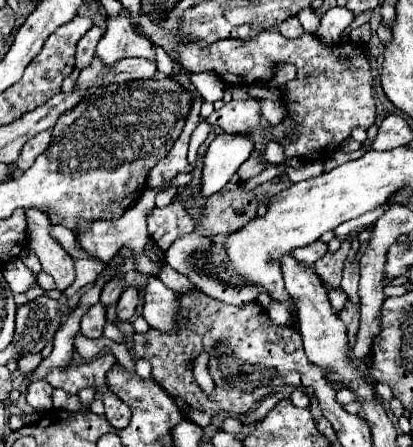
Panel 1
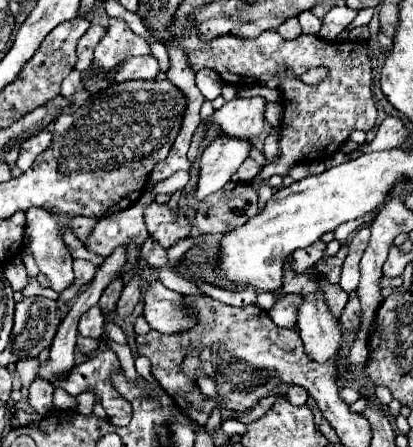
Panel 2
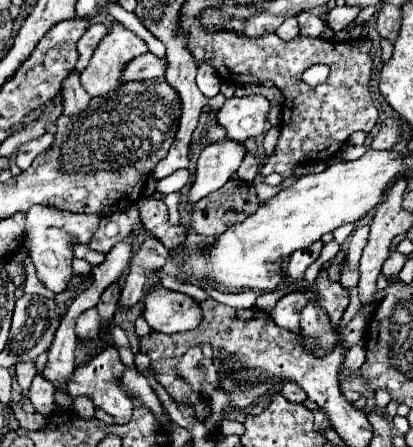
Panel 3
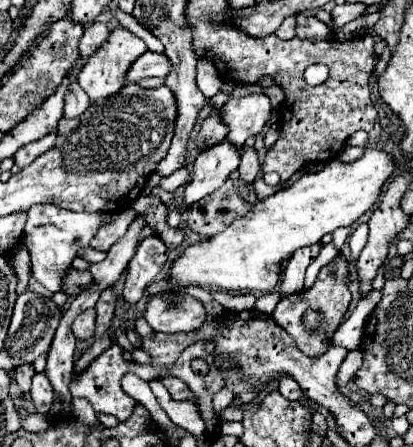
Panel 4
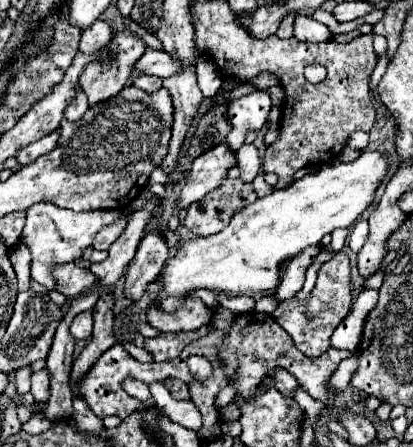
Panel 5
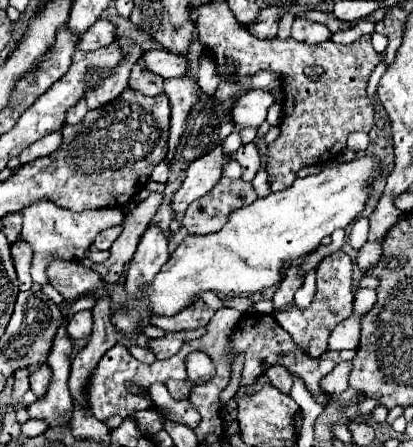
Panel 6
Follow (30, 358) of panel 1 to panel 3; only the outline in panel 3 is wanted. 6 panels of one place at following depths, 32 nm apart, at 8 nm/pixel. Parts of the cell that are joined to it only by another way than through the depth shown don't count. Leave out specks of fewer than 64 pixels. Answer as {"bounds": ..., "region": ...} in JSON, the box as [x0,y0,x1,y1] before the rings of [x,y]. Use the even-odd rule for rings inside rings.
{"bounds":[16,362,38,390],"region":[[[20,362],[20,364],[16,364],[16,376],[18,376],[18,384],[22,386],[22,390],[30,388],[30,382],[32,382],[32,378],[36,374],[38,374],[38,370],[36,370],[34,362]]]}

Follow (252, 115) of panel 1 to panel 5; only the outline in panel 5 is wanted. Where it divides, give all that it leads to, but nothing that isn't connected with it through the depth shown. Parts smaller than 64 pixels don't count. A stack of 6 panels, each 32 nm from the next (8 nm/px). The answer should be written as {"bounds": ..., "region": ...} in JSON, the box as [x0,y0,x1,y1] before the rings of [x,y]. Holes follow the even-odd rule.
{"bounds":[226,90,272,150],"region":[[[264,90],[252,92],[238,100],[230,100],[226,118],[232,130],[226,136],[226,144],[232,150],[238,150],[244,144],[244,138],[248,132],[262,130],[262,126],[268,122],[270,108],[272,108],[272,100]]]}

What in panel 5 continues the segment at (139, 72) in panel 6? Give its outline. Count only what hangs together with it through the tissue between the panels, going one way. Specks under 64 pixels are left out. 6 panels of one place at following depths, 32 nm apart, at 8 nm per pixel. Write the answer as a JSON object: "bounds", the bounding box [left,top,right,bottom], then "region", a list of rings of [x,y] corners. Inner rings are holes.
{"bounds":[132,76,162,92],"region":[[[138,76],[138,78],[134,78],[132,80],[132,84],[136,86],[136,88],[142,88],[142,90],[146,90],[146,92],[156,92],[160,86],[162,86],[162,78],[156,78],[156,76]]]}

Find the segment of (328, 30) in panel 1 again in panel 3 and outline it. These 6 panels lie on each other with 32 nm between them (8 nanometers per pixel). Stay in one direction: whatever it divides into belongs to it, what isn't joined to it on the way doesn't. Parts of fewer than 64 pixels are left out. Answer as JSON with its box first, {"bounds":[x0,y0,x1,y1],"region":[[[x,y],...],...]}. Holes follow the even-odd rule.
{"bounds":[322,6,360,40],"region":[[[336,6],[326,14],[326,30],[322,34],[322,38],[326,40],[334,40],[334,36],[338,32],[342,32],[356,16],[358,16],[360,8],[356,6]]]}

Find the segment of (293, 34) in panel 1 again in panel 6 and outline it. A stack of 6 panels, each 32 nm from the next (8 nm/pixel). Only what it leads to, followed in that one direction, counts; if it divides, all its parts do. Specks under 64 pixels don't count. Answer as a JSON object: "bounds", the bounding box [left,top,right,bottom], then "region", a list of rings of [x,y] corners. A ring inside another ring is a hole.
{"bounds":[278,12,296,38],"region":[[[288,12],[288,14],[282,16],[282,20],[280,20],[280,28],[278,28],[278,38],[288,38],[288,36],[290,36],[294,18],[296,18],[296,16],[294,16],[292,12]]]}

